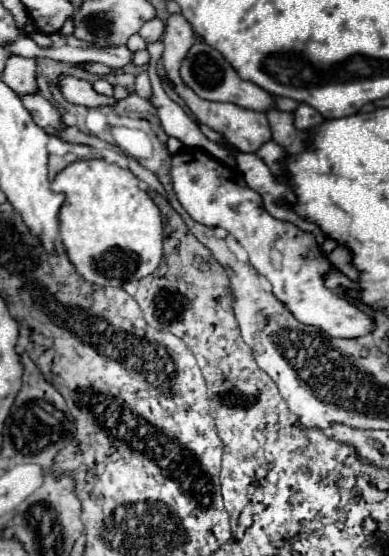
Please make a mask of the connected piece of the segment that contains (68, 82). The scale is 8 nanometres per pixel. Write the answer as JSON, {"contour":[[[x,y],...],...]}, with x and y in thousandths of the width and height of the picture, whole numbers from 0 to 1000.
{"contour":[[[157,137],[157,165],[172,183],[208,191],[296,191],[301,180],[290,173],[265,173],[239,162],[239,155],[219,144],[198,144],[188,137]]]}

